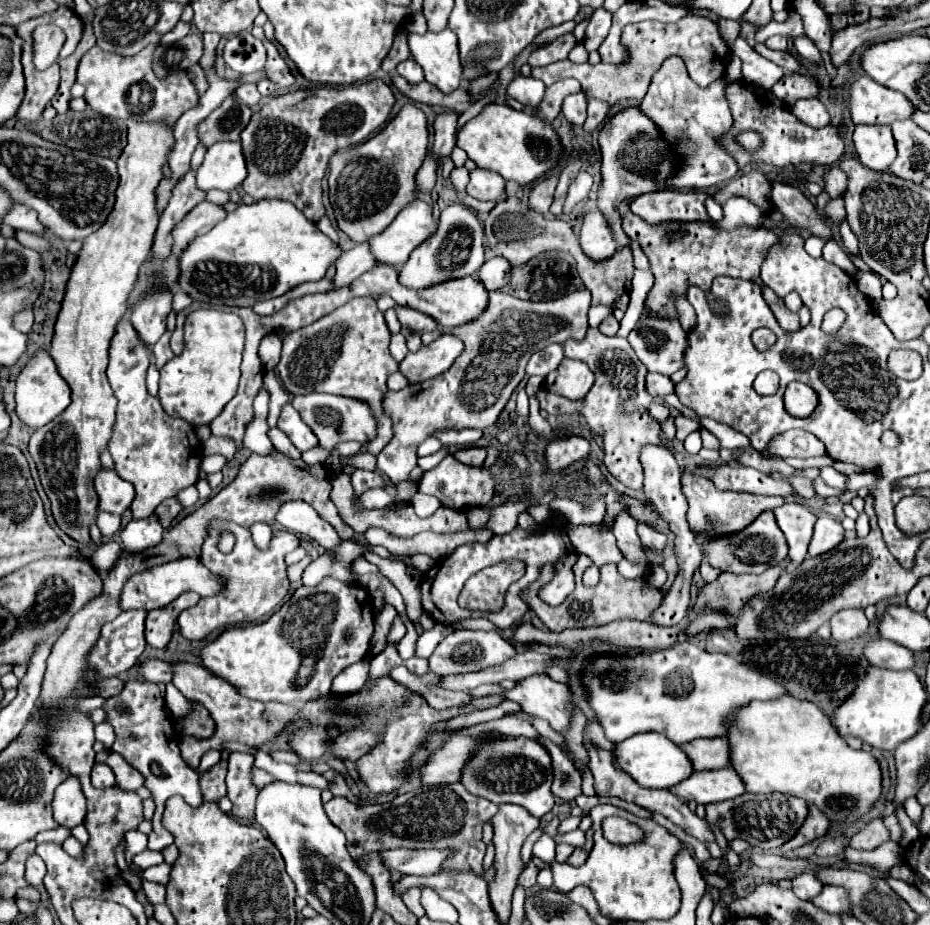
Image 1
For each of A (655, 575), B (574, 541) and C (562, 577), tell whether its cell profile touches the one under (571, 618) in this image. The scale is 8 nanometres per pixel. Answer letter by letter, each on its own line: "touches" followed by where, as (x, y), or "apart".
A: touches (650, 585)
B: touches (589, 567)
C: touches (569, 595)

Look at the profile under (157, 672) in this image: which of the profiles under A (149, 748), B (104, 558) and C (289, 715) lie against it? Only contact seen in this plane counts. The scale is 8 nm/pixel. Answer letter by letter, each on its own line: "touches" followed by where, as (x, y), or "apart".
A: touches (150, 680)
B: apart
C: touches (173, 673)

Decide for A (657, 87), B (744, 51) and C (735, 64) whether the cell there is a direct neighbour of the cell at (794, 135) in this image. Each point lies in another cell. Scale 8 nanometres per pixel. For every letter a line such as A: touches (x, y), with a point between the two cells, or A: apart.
A: touches (728, 128)
B: touches (756, 84)
C: touches (734, 80)

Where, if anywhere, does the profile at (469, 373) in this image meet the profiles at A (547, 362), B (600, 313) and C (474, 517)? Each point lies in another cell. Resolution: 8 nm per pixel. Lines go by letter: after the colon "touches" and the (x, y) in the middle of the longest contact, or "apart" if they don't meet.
A: touches (537, 351)
B: touches (587, 316)
C: apart

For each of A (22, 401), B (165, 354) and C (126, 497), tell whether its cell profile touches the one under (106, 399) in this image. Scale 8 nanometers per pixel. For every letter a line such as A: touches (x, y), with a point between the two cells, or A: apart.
A: touches (68, 387)
B: apart
C: touches (96, 490)

